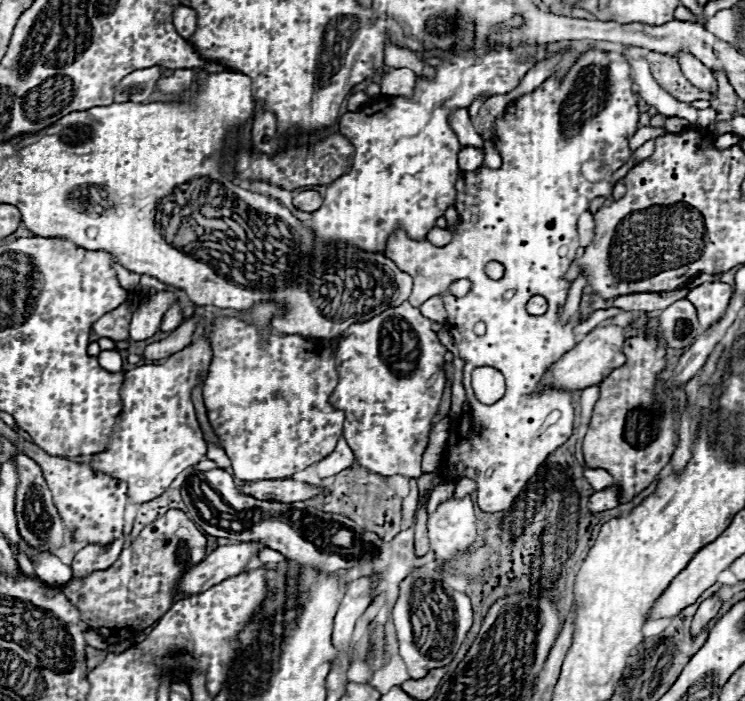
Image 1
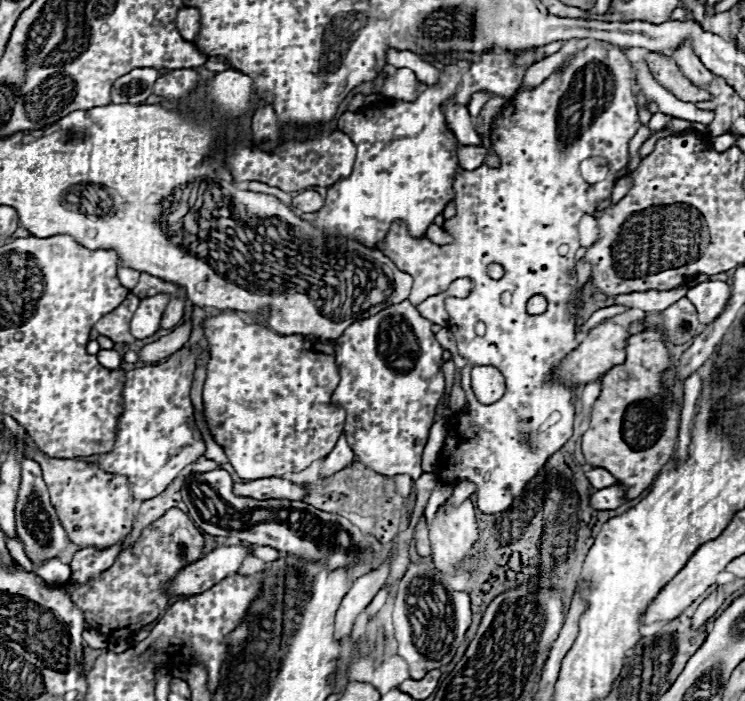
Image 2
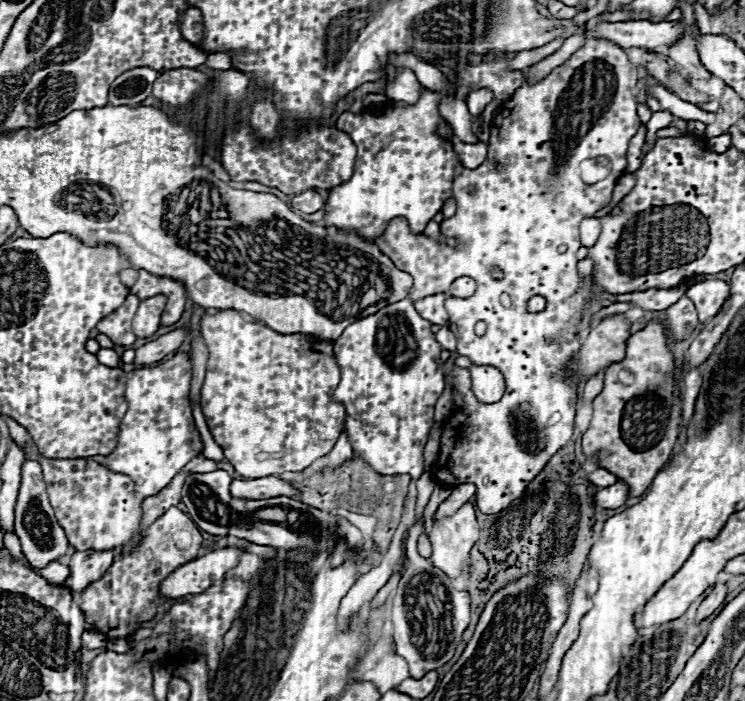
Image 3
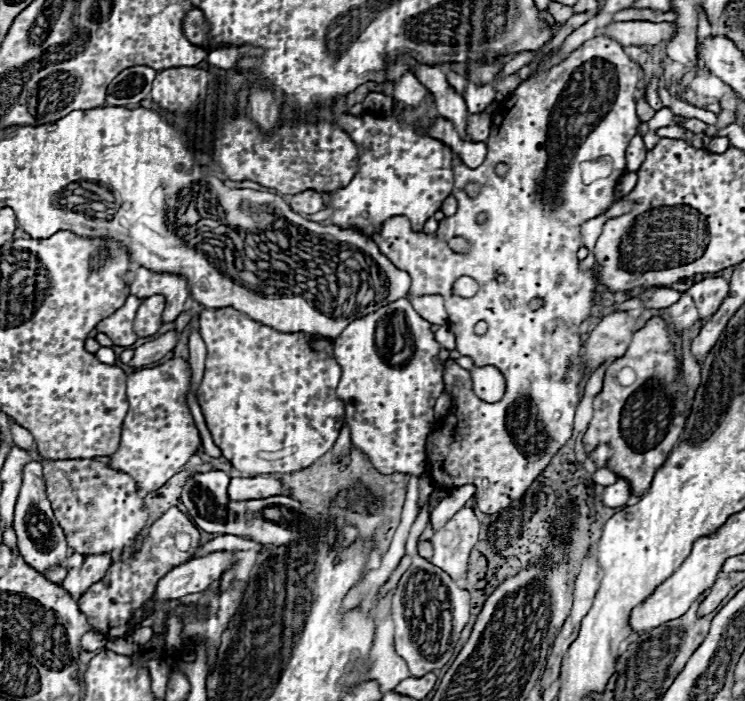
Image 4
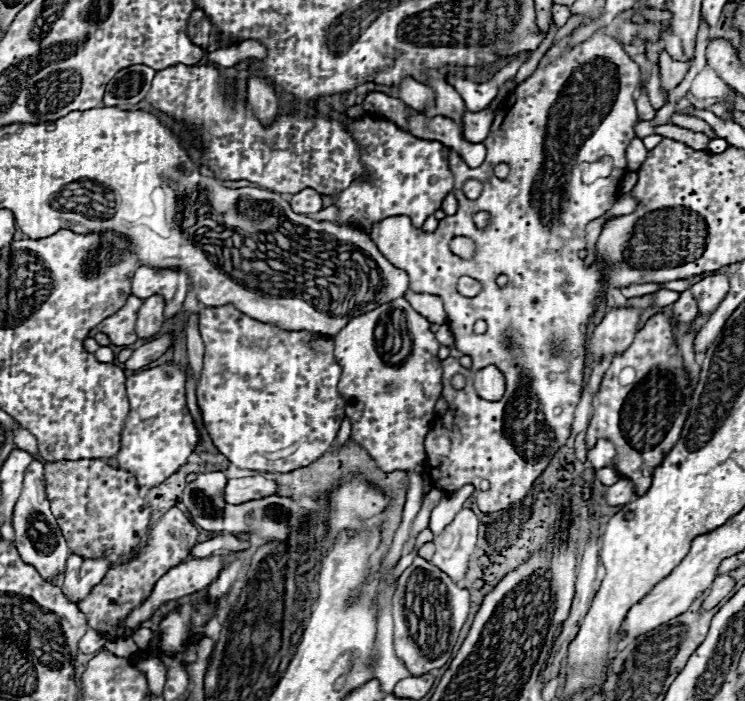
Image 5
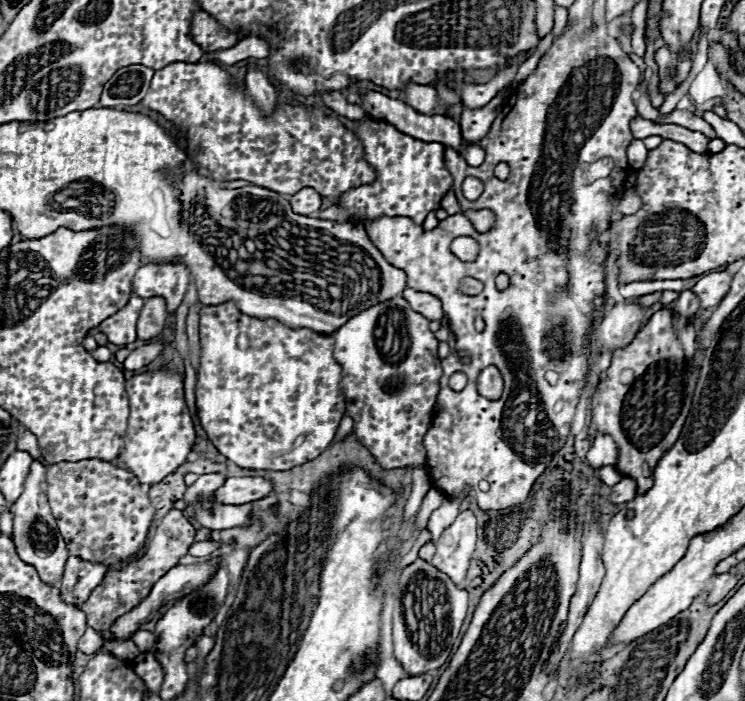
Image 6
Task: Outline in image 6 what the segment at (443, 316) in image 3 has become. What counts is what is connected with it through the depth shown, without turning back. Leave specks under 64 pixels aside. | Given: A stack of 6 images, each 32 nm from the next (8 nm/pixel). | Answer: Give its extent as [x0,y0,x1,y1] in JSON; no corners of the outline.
[402,288,444,320]

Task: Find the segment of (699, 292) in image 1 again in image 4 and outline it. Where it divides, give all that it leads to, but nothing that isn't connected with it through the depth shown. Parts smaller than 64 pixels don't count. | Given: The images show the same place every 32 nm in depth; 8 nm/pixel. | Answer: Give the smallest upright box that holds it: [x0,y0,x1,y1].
[688,278,728,320]

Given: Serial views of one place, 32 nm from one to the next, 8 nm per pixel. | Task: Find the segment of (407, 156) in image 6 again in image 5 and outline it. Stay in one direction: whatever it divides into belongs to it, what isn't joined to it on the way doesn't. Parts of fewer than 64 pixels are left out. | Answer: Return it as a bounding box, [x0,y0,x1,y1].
[334,114,454,234]

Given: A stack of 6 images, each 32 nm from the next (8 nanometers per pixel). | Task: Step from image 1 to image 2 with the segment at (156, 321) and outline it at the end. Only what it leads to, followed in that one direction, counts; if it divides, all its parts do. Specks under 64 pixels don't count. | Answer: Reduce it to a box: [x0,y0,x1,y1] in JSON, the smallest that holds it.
[130,294,170,340]

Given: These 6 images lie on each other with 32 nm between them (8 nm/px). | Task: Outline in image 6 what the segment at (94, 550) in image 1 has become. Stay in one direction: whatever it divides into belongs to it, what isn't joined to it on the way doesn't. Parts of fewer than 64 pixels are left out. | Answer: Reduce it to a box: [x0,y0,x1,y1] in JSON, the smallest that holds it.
[60,556,108,606]

